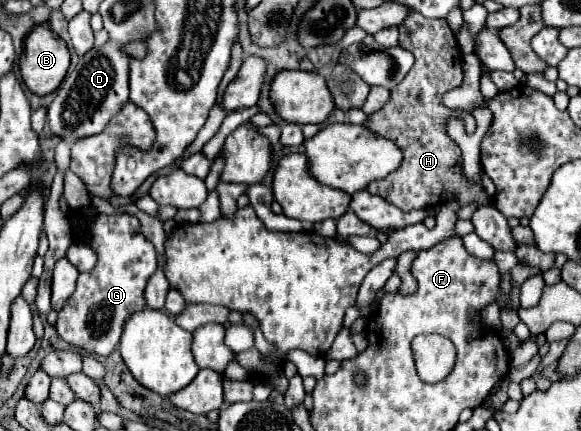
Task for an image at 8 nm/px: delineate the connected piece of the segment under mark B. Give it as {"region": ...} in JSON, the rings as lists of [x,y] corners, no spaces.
{"region":[[[35,26],[25,38],[21,76],[27,88],[45,96],[59,88],[69,68],[69,48],[63,38],[45,26]]]}

